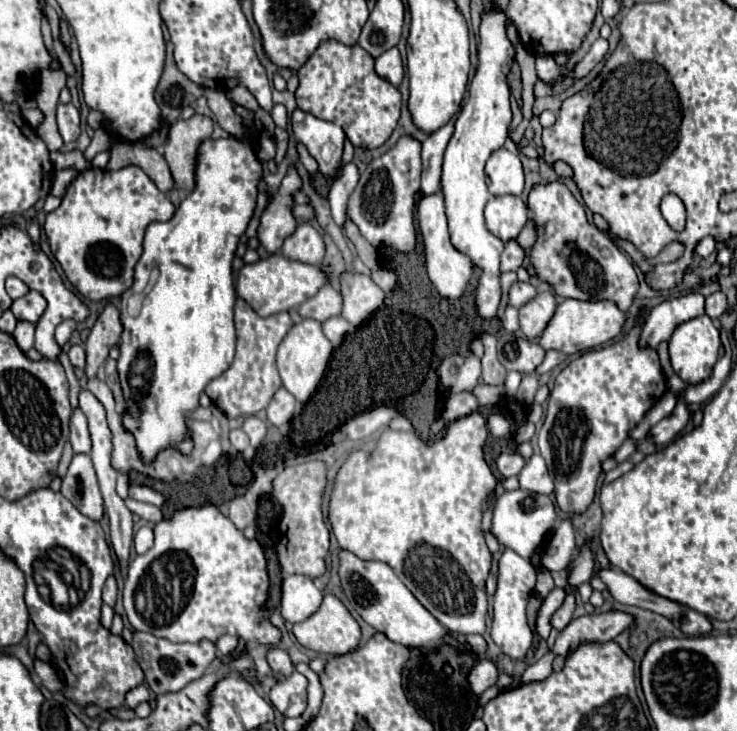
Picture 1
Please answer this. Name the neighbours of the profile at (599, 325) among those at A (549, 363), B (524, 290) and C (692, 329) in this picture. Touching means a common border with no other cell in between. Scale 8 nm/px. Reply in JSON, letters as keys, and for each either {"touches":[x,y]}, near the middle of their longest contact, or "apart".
{"A":{"touches":[558,351]},"B":"apart","C":"apart"}

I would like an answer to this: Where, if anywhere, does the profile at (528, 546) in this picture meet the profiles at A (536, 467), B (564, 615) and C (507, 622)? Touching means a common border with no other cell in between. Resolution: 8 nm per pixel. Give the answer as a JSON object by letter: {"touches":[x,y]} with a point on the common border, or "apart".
{"A":{"touches":[533,491]},"B":"apart","C":{"touches":[517,553]}}

